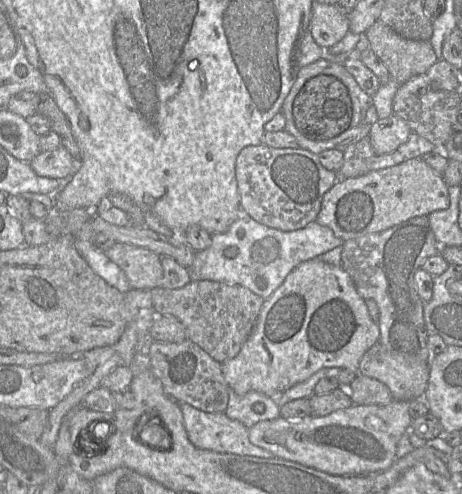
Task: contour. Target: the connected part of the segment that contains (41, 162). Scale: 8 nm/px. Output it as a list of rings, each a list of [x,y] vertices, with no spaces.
[[[63,145],[40,152],[30,161],[32,170],[41,177],[64,178],[72,172],[73,158]]]

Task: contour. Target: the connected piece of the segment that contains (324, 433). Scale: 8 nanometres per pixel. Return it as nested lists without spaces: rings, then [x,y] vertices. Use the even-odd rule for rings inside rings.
[[[393,401],[387,405],[352,405],[330,413],[327,416],[315,415],[301,420],[261,421],[248,429],[250,442],[271,452],[275,457],[299,463],[335,476],[362,476],[389,469],[396,460],[397,445],[405,432],[409,432],[412,418],[409,401]]]

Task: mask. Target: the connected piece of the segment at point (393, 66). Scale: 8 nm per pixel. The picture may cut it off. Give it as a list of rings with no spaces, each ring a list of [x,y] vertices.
[[[379,19],[365,35],[370,49],[385,64],[390,78],[399,85],[413,76],[425,73],[438,61],[430,41],[402,38]]]

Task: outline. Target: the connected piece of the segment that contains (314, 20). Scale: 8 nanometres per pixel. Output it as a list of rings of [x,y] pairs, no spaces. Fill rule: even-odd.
[[[313,3],[310,32],[314,41],[327,50],[338,43],[349,31],[349,19],[341,15],[331,4]]]

